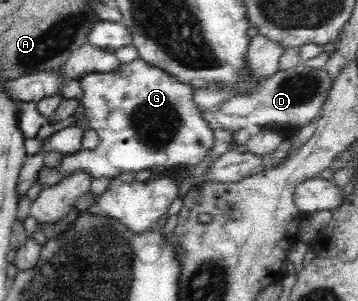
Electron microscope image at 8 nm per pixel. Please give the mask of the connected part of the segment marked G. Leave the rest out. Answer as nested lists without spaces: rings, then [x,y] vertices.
[[[137,58],[127,64],[122,63],[115,72],[93,73],[79,81],[82,89],[82,97],[79,99],[80,106],[83,107],[82,117],[97,134],[98,145],[87,152],[63,155],[57,168],[43,166],[36,179],[41,188],[59,184],[77,171],[85,171],[91,175],[91,182],[107,178],[111,185],[120,182],[119,177],[126,172],[135,174],[142,170],[156,170],[161,176],[163,174],[183,175],[189,167],[196,167],[202,163],[215,147],[214,132],[199,115],[200,107],[194,101],[193,87],[177,81],[157,67],[152,67],[143,59]]]

